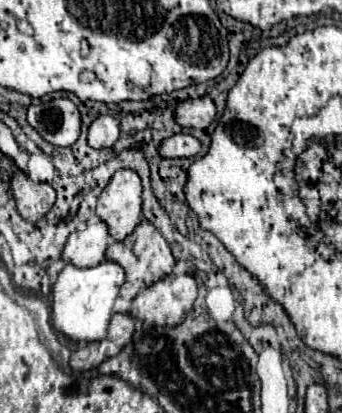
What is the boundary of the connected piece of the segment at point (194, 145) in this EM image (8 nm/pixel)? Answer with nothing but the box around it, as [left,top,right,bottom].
[159,134,201,158]

